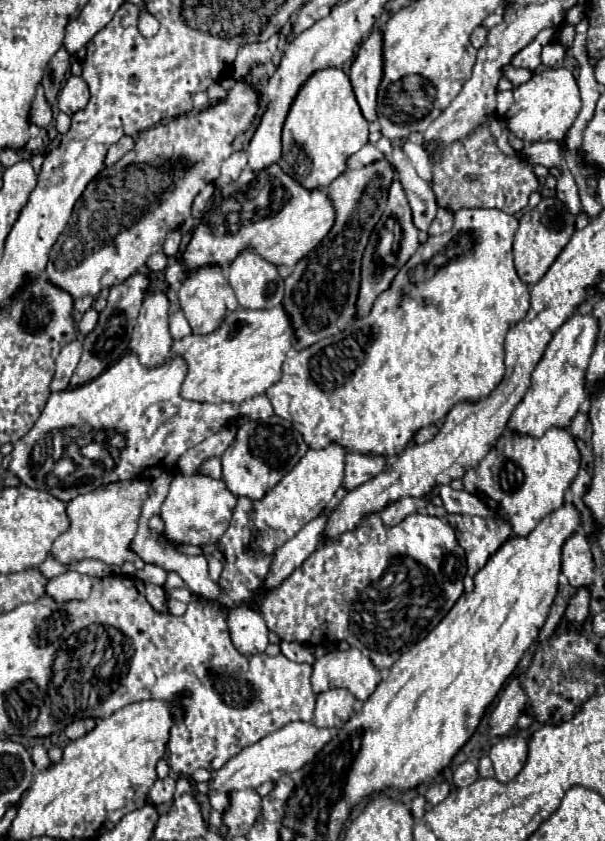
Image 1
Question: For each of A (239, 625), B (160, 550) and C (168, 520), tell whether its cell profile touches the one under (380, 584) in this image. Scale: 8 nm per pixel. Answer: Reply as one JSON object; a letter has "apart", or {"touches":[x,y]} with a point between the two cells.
{"A":{"touches":[254,610]},"B":{"touches":[220,590]},"C":{"touches":[230,519]}}

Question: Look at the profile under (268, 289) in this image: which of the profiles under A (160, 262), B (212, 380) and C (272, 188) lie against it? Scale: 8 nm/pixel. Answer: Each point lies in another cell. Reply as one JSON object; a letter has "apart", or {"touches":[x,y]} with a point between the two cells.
{"A":"apart","B":{"touches":[259,308]},"C":{"touches":[257,253]}}

